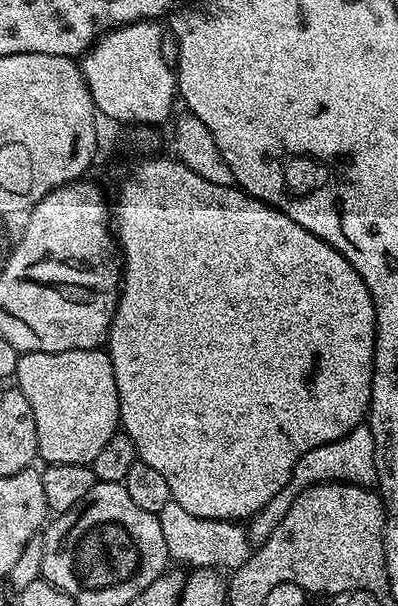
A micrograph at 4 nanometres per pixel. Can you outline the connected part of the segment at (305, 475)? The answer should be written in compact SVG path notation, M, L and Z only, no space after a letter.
M359 426L353 428L344 438L336 438L336 442L328 442L324 446L316 446L316 450L308 450L292 466L292 474L288 482L284 482L284 490L271 499L248 521L248 535L251 545L263 544L284 522L284 514L292 506L292 502L304 490L308 490L316 484L358 484L361 488L373 489L378 483L378 471L376 470L376 442L372 438L372 430L369 426Z

